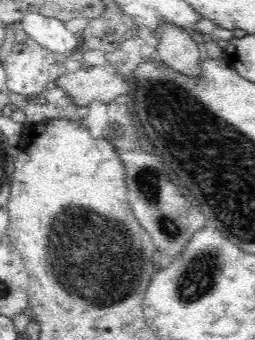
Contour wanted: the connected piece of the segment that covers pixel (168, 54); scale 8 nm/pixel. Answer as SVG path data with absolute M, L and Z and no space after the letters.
M160 24L159 27L162 33L157 35L158 60L186 76L199 77L202 69L197 42L186 30L174 24Z

